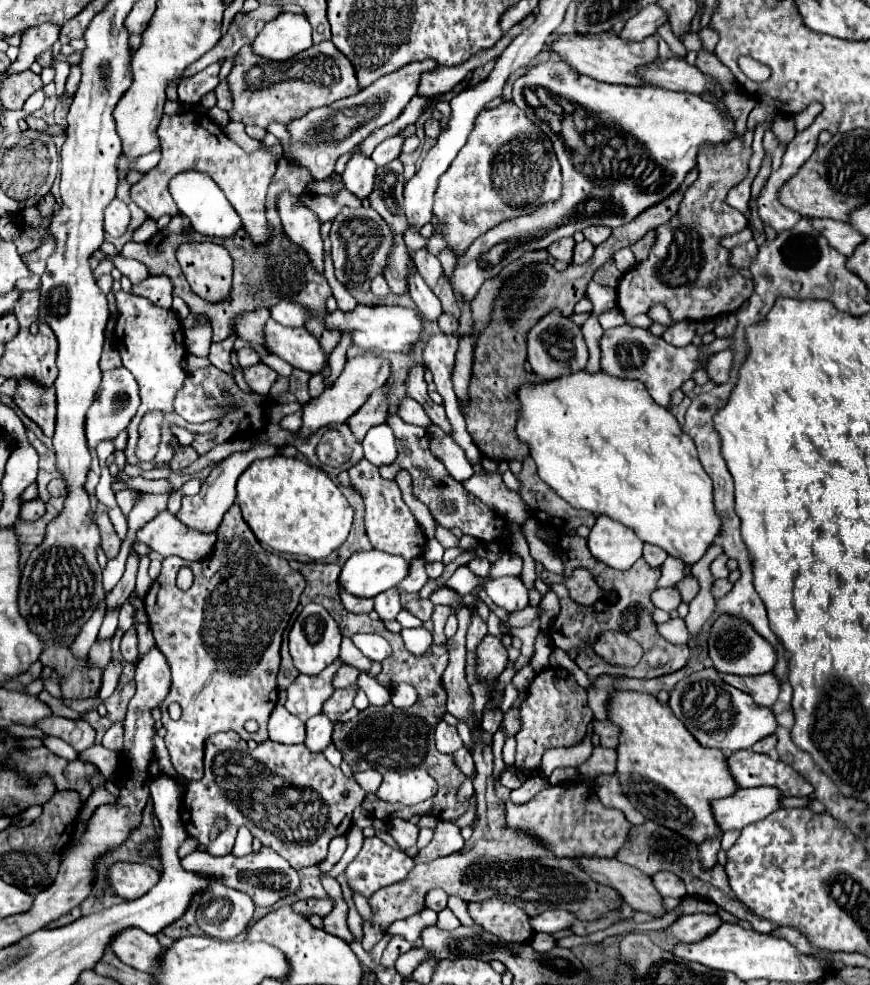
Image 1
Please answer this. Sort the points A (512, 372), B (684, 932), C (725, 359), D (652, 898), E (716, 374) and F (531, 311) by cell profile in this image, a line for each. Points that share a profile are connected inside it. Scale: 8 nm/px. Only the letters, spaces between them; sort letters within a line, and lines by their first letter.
A F
B
C E
D

